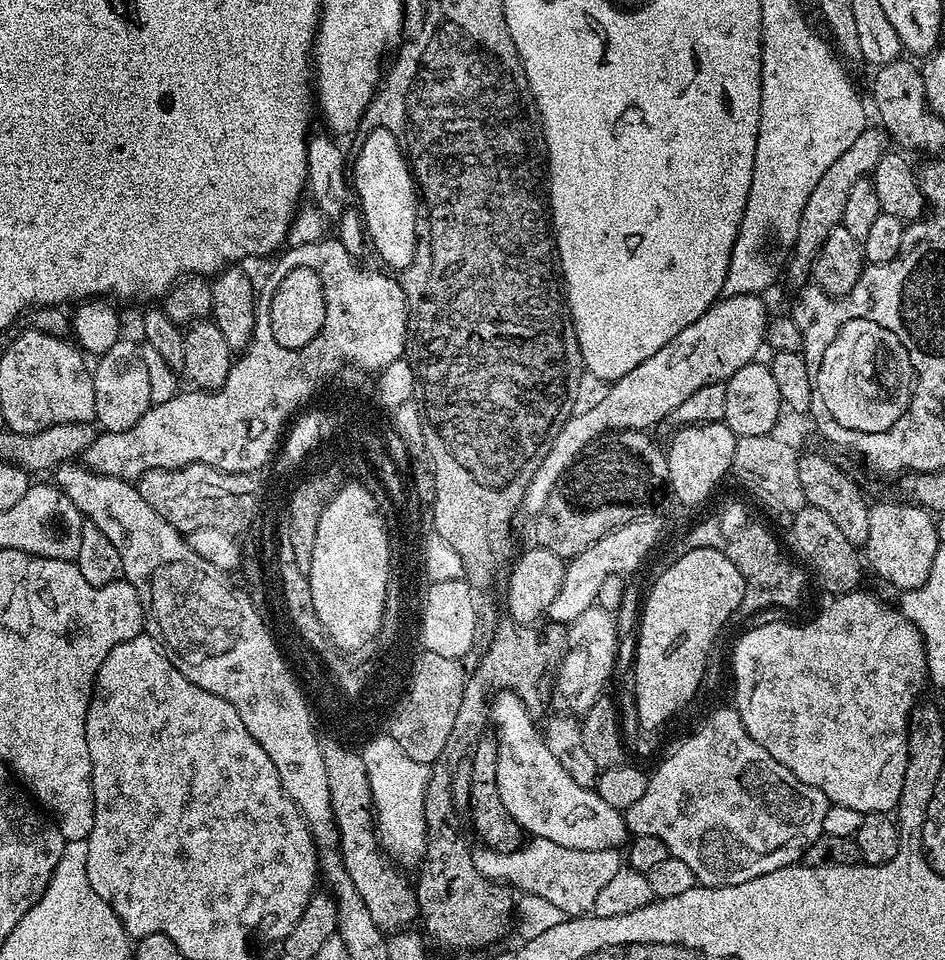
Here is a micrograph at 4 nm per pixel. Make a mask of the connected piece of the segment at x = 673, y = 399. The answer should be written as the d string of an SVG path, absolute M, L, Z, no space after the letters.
M738 294L724 296L708 308L686 330L666 342L646 362L634 366L630 374L611 381L608 393L587 413L572 415L562 426L542 463L534 472L523 494L521 511L529 516L540 513L550 496L550 491L564 476L573 462L580 458L597 440L617 430L652 430L655 424L667 421L673 410L694 390L702 390L707 384L726 382L742 366L757 359L756 351L766 344L770 311L764 305L763 295Z

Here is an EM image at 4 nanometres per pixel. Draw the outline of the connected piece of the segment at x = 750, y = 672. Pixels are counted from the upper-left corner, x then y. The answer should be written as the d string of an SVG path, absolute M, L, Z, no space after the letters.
M865 590L848 592L845 596L829 599L829 604L817 614L816 620L809 624L760 624L740 636L736 649L730 658L730 680L736 683L736 713L742 718L742 726L758 742L758 746L769 752L794 778L802 778L806 786L814 786L814 790L822 790L826 794L829 805L850 806L850 810L862 813L891 813L902 794L902 778L906 778L906 762L908 761L908 719L913 704L917 703L916 688L929 683L928 663L924 653L924 636L920 629L901 614L899 607L883 604L876 596Z

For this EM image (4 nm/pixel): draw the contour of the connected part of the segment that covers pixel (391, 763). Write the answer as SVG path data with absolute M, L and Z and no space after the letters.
M387 734L380 738L364 741L368 745L365 752L360 753L362 762L366 762L366 774L372 791L372 806L376 813L376 831L380 841L380 847L397 865L419 865L424 859L428 831L426 830L426 786L428 785L429 765L422 762L414 762L414 758L406 758L402 754L402 746Z

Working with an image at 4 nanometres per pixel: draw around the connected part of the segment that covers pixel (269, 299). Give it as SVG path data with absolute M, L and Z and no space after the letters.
M325 238L323 240L315 240L309 244L298 244L289 247L287 250L289 252L273 266L272 273L265 278L264 285L262 283L259 285L252 341L248 343L248 347L243 352L239 353L238 359L233 363L230 374L226 378L226 382L222 382L222 386L215 390L181 391L174 398L170 398L170 402L153 404L152 407L146 410L146 414L142 414L142 418L138 418L138 422L134 422L134 426L130 426L130 430L125 432L101 431L94 438L94 442L90 442L90 446L82 455L84 467L89 468L91 472L106 474L107 476L113 476L119 480L129 482L139 481L140 476L150 470L184 468L188 464L209 464L223 472L250 473L255 466L260 464L261 460L264 460L265 456L268 456L269 448L272 448L273 439L284 417L288 416L288 412L291 412L292 408L296 407L296 404L300 404L309 393L313 392L313 389L317 388L321 381L327 380L328 377L336 376L337 373L341 373L342 369L374 368L380 364L386 367L390 362L401 359L405 355L404 347L409 347L410 344L408 307L406 306L406 298L404 297L402 286L395 275L389 274L384 270L375 272L372 268L363 268L360 265L361 261L352 256L350 250L346 250L346 246L342 246L342 242L337 238Z

